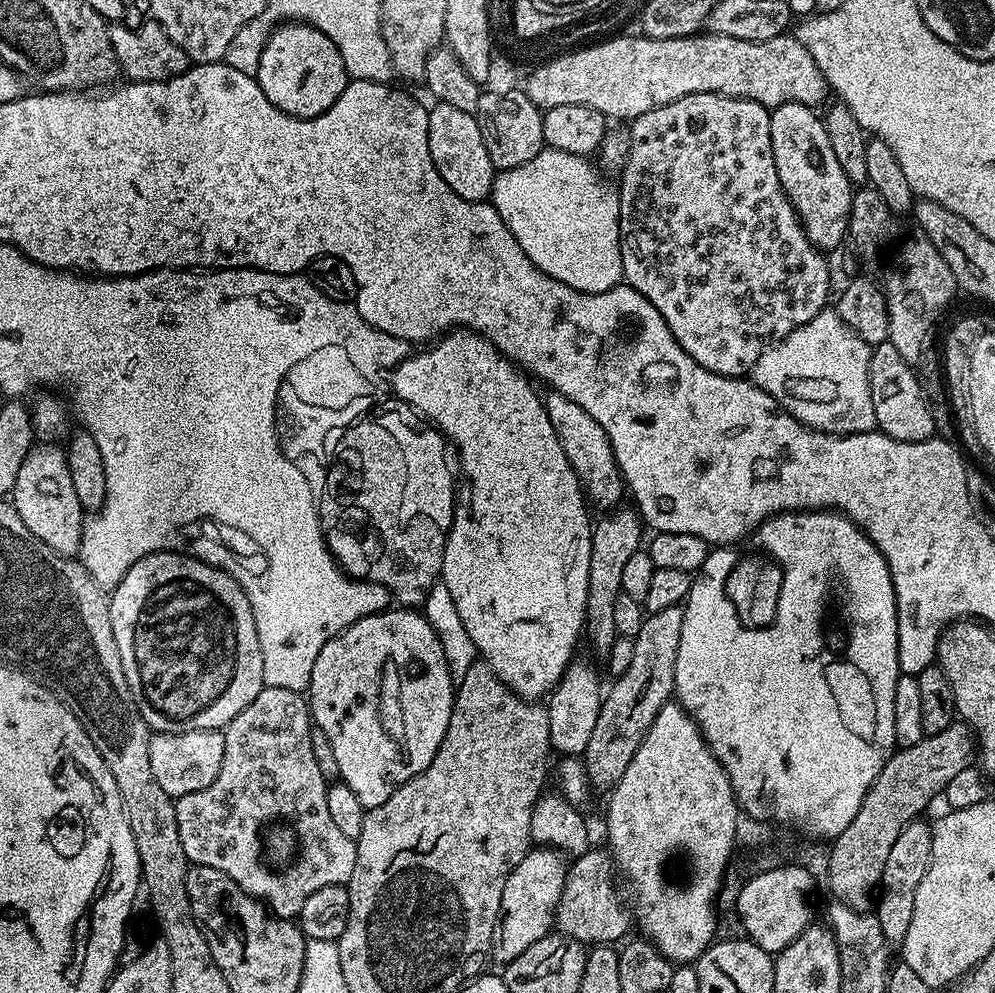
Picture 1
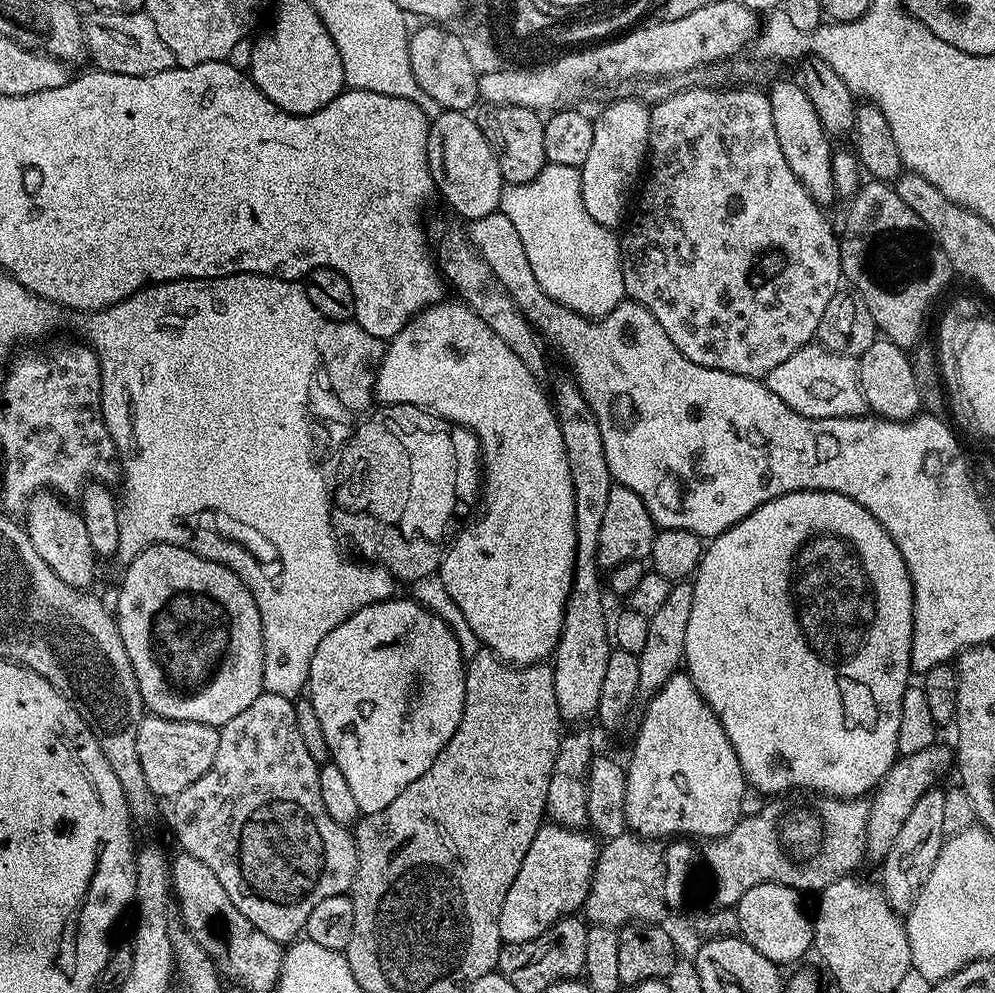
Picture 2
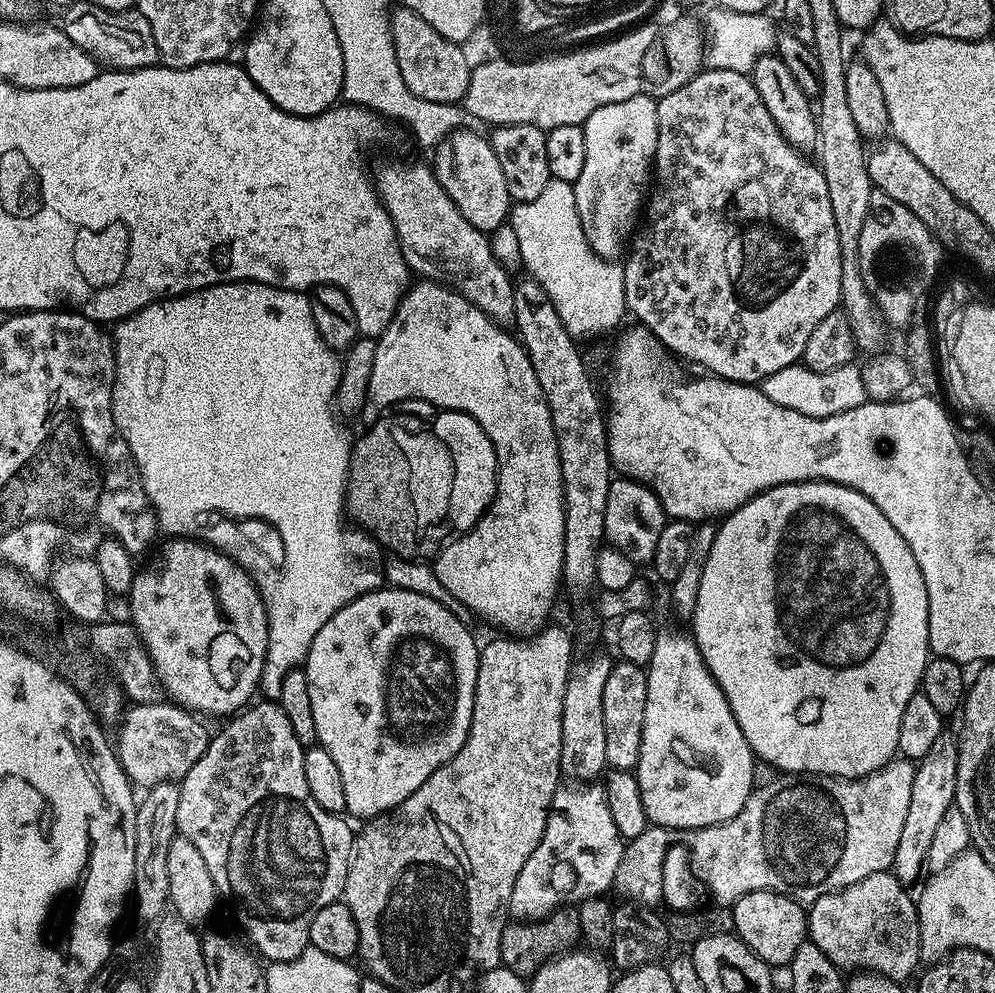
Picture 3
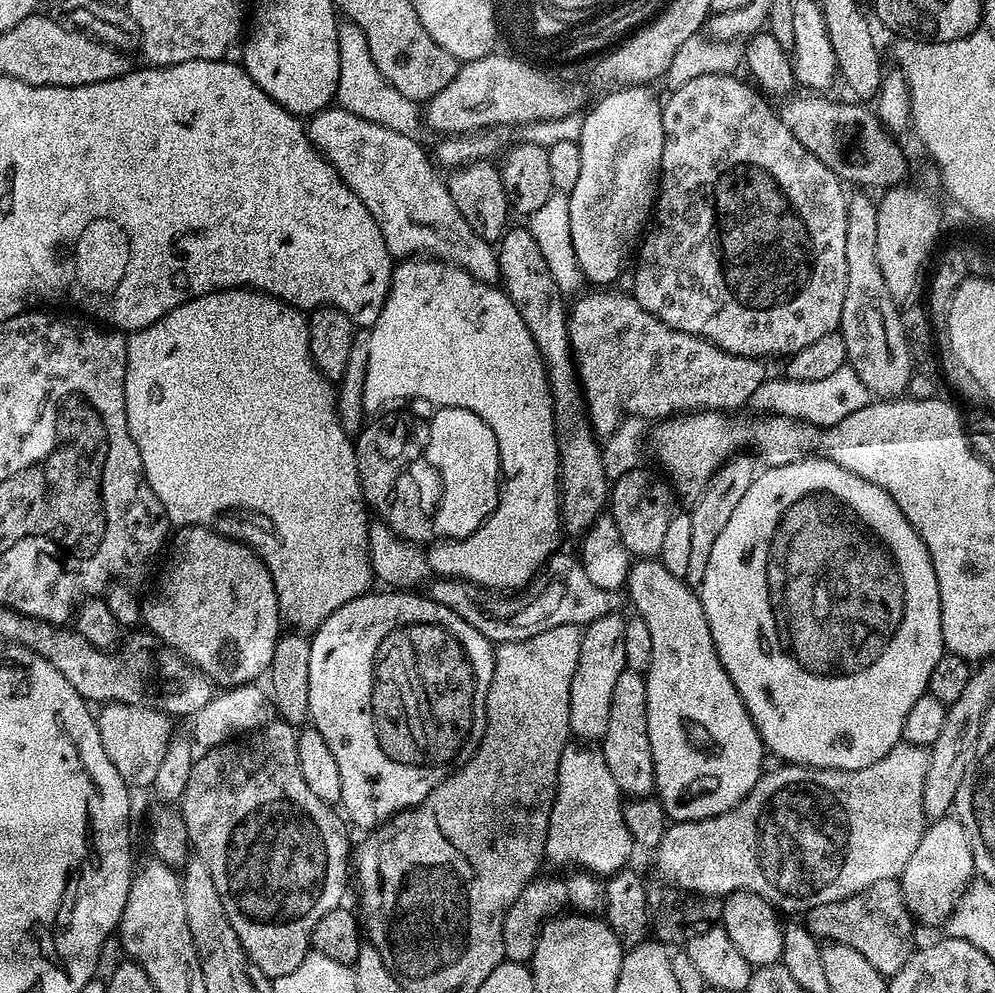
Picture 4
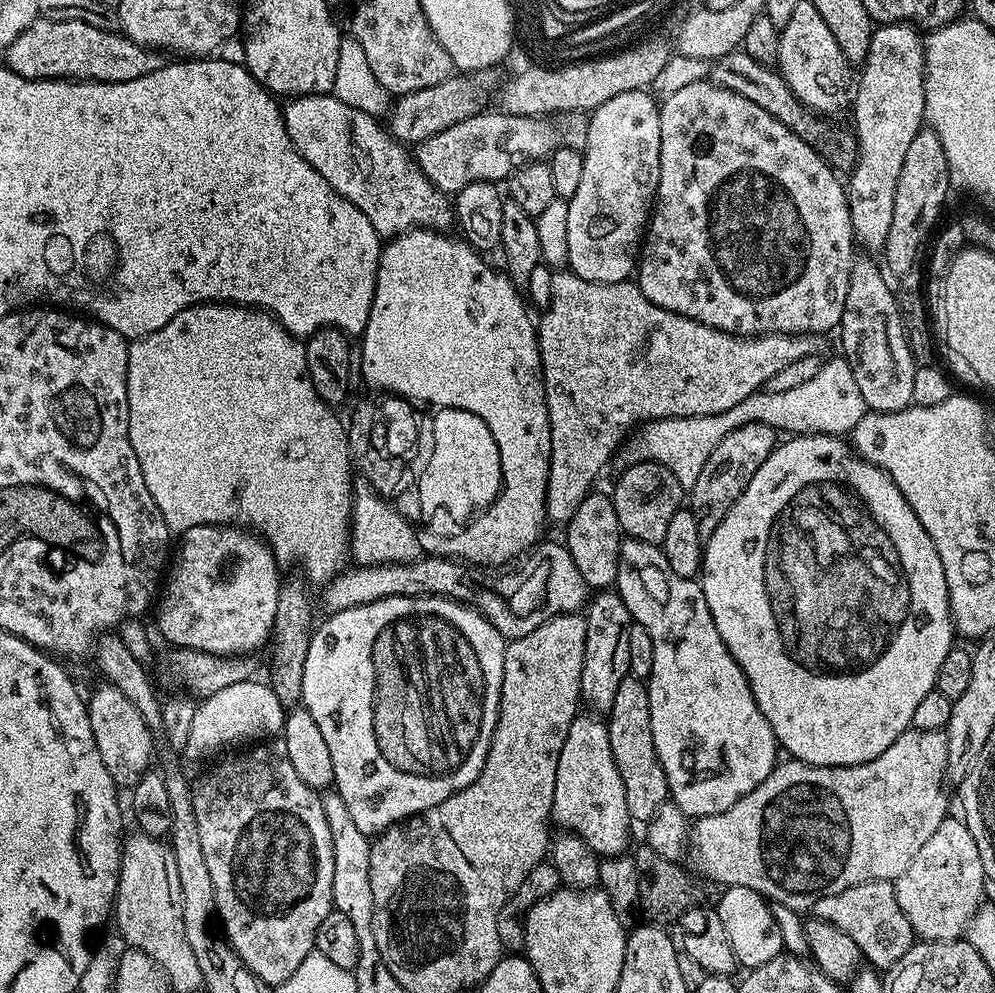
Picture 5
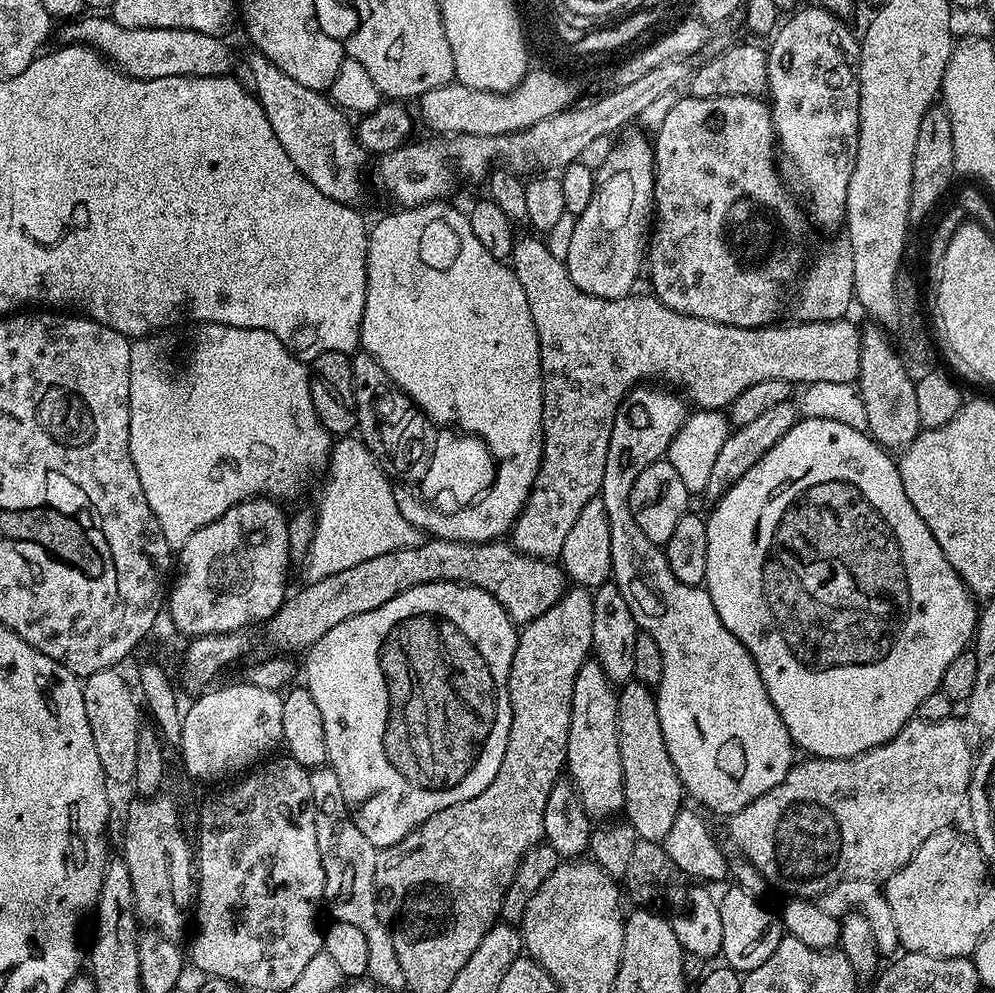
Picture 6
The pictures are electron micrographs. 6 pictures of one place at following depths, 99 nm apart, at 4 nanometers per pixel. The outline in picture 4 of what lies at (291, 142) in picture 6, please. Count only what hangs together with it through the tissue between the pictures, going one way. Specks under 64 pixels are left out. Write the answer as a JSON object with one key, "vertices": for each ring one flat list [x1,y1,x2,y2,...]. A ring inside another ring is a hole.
{"vertices":[[329,106,317,112,307,121,306,131,312,139,312,145,324,155,328,163,336,167,336,173,343,178,346,186,358,194,362,206,370,210,374,222,378,222,378,230,382,230,382,238,386,238,386,250,393,258,412,258,423,254,428,258,456,264,487,284,499,281,496,248,489,241,478,238,474,230,470,230,466,218,462,218,458,206,454,206,454,198,450,198,445,177,439,176,441,173,437,165,430,159,429,153,428,156,424,153,420,140,398,134,398,130,386,130,386,126,358,118,358,114,350,114,350,110,339,106]]}

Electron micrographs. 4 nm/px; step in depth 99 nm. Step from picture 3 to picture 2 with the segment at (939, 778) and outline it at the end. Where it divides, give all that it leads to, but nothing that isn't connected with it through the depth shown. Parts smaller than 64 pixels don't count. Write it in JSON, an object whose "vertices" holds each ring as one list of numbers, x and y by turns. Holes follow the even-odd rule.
{"vertices":[[939,787,931,788,914,805,914,810,902,822,902,830,898,830,898,838,894,838,894,846,890,846,890,854,882,862,884,868,880,872,879,887,884,889,884,896,897,914,907,914,918,898,920,888,930,878,930,870,934,870,934,862,938,862,938,854,942,850,946,833,942,822,942,802,944,792]]}

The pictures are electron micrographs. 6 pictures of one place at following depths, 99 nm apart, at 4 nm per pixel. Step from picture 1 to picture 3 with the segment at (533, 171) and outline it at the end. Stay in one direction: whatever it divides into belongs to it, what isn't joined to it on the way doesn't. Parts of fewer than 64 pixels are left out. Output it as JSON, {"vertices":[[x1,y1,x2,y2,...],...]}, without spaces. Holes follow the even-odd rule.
{"vertices":[[549,180,546,190,542,190,542,194,538,194,538,198,534,198,532,202,513,203,510,223,514,234,518,234,521,265,525,269,528,267,527,275,536,280,549,296,558,312,558,318,562,318,562,326,566,326,573,338,600,336,611,328,621,327,620,319,628,312,624,265,603,260,590,246,582,230,582,222,578,218,578,206,572,185,561,180]]}

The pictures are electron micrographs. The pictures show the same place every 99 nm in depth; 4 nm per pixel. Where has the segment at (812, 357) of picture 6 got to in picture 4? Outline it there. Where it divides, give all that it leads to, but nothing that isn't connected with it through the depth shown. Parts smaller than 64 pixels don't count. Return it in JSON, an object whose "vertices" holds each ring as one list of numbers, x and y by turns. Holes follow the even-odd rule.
{"vertices":[[592,290,577,295,568,313,568,337,572,359,576,361,576,375,580,377,580,390,592,431,597,437,607,438,620,421,627,416,638,416,645,421,683,414,693,410,729,410,747,405,754,390,766,379,765,361,754,356,739,356,723,352,701,336,686,334,666,326,650,310,636,301,635,296,616,290]]}

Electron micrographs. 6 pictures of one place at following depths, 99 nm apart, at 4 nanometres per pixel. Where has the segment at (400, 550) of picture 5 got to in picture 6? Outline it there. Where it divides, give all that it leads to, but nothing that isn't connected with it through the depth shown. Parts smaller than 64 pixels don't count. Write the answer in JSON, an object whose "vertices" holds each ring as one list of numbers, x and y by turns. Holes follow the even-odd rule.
{"vertices":[[359,435,342,436,333,443,332,454,328,457,327,476,328,485,324,488,324,497,321,498,320,504,318,503,314,538,310,542,306,562,302,565,305,581,321,580,330,574,338,574,338,570,350,570,350,566,358,566,358,562,378,558,378,554,390,554,394,550,424,543,425,533,419,528,410,526,410,522,402,518,402,513,398,510,398,502,394,502,393,481,385,476,379,462,370,454,370,450]]}

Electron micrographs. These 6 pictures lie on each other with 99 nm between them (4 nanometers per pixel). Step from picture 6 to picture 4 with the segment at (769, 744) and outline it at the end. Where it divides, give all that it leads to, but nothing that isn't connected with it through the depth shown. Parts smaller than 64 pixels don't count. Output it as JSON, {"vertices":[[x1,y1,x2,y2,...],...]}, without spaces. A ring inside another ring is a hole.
{"vertices":[[640,558,633,563,632,569,628,572,626,596,630,604,636,607,634,609,635,615,641,616,646,622,646,626,650,626,650,639,654,645,654,658,650,658,650,666,644,676,644,681,646,682,646,722,650,734,650,750,652,751,652,765,654,766,654,778,656,779,655,795,664,808,664,815,672,822,678,820,705,820,711,816,722,814,740,803,741,800,744,800,749,790,759,782,762,769,765,767,763,764,766,749,758,730,754,726,754,722,750,718,750,714,746,710,744,699,738,694,734,682,730,682,730,674,726,674,726,670,714,650,714,640,710,638,710,626,706,622,706,614,700,597,681,577,670,574,670,570,666,570,666,566,662,566,659,559,656,558]]}

